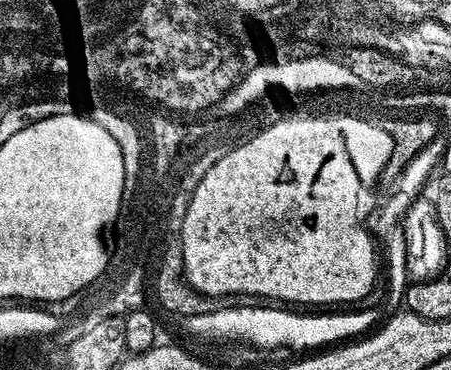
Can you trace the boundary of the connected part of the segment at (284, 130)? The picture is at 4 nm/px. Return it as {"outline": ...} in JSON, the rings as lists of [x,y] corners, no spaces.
{"outline":[[[289,115],[282,116],[281,121],[277,123],[275,129],[269,130],[264,136],[257,138],[253,141],[253,144],[246,145],[245,148],[237,150],[237,153],[233,153],[232,156],[226,157],[224,161],[221,161],[217,168],[212,172],[208,172],[207,178],[203,185],[198,185],[195,189],[195,193],[191,195],[190,206],[187,207],[186,217],[183,219],[183,229],[181,231],[181,243],[182,243],[182,255],[183,263],[185,264],[185,278],[189,280],[189,285],[193,289],[199,290],[199,292],[209,299],[237,299],[242,293],[242,298],[245,299],[268,299],[273,303],[288,303],[293,307],[307,307],[303,305],[323,305],[319,307],[341,307],[348,297],[361,297],[361,293],[367,291],[373,293],[375,289],[375,283],[377,281],[377,253],[373,250],[373,241],[369,238],[368,228],[364,224],[362,225],[345,225],[345,211],[341,211],[337,205],[325,205],[323,207],[323,201],[321,201],[321,207],[319,207],[319,191],[313,191],[313,187],[319,187],[317,183],[313,185],[313,181],[317,181],[315,177],[317,173],[317,161],[313,161],[313,157],[309,157],[309,115],[299,115],[299,117],[289,117]]]}

